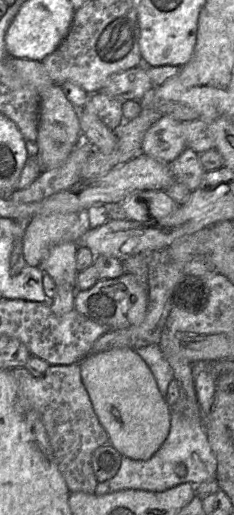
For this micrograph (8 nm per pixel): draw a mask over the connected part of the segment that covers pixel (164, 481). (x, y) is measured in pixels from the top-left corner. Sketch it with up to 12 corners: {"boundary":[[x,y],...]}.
{"boundary":[[171,413],[148,460],[123,457],[95,494],[216,479],[205,422]]}

